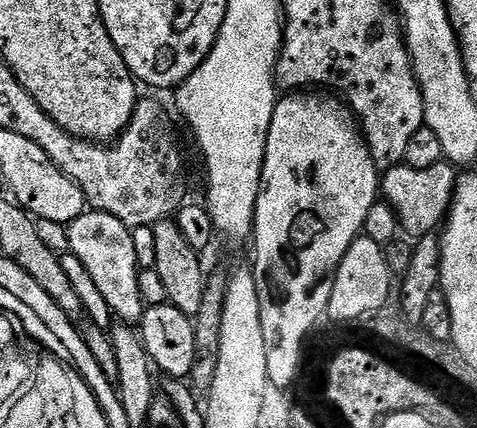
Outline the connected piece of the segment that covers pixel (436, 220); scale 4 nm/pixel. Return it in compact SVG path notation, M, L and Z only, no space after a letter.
M447 162L435 164L426 170L414 170L406 163L395 164L383 173L382 196L395 209L399 227L403 231L405 228L409 237L431 236L445 223L456 194L457 179L457 165Z

